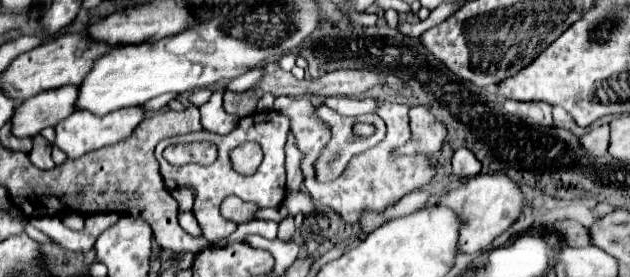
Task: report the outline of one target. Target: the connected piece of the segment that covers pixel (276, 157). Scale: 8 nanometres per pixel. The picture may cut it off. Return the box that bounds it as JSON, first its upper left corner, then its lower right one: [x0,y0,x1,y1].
[156,110,290,244]

